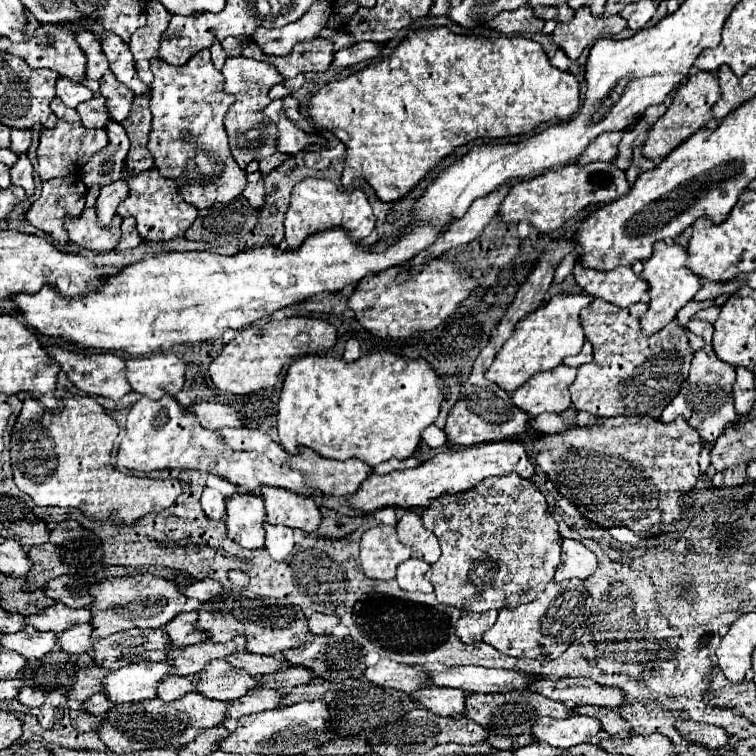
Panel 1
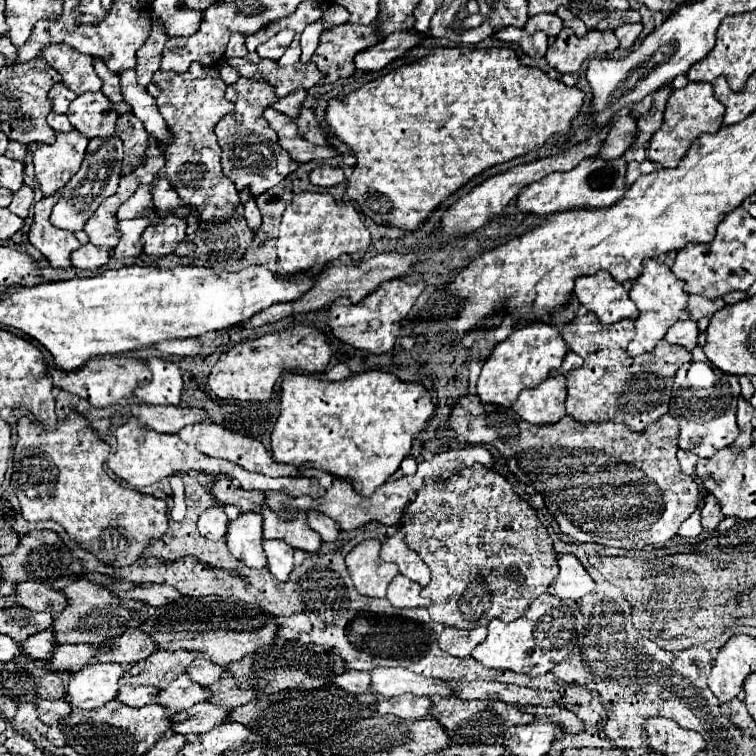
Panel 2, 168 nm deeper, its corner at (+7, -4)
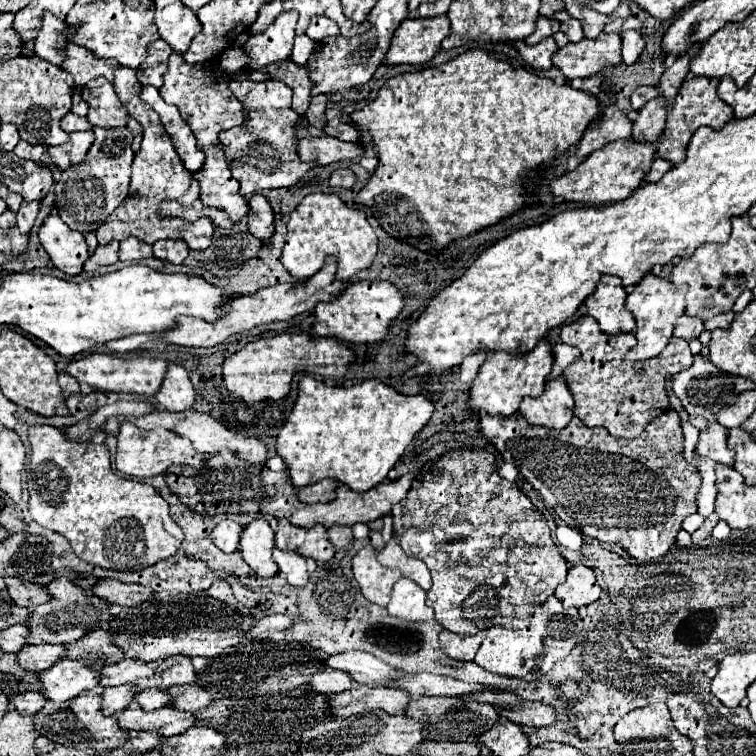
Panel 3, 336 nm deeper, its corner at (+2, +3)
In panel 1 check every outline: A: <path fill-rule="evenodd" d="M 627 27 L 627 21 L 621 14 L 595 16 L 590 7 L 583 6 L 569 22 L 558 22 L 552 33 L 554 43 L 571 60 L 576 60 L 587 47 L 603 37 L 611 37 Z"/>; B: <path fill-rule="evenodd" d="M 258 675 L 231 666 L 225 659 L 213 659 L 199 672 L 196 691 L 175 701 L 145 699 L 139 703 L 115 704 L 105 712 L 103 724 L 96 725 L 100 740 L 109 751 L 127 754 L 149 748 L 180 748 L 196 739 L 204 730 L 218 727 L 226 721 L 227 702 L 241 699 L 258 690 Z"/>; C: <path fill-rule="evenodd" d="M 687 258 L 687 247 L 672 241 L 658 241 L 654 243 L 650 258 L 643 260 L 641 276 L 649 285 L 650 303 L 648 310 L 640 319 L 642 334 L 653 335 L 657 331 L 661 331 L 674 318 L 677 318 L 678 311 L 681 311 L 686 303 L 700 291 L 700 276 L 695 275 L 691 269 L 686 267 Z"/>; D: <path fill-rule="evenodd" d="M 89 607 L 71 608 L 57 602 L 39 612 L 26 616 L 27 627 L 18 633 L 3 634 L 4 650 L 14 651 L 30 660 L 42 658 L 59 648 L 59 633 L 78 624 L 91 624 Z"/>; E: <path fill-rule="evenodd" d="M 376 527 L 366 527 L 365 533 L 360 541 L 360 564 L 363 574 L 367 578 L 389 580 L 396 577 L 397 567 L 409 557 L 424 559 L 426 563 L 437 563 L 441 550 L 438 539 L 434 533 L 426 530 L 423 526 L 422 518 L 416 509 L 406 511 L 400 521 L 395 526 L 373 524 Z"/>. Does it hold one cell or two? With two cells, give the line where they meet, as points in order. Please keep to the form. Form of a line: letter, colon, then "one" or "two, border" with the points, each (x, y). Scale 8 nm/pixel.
A: one
B: two, border (196, 691), (205, 697), (216, 698), (226, 702)
C: one
D: two, border (27, 626), (33, 626), (40, 631), (51, 630), (58, 634)
E: two, border (395, 526), (397, 538), (409, 548), (411, 556)

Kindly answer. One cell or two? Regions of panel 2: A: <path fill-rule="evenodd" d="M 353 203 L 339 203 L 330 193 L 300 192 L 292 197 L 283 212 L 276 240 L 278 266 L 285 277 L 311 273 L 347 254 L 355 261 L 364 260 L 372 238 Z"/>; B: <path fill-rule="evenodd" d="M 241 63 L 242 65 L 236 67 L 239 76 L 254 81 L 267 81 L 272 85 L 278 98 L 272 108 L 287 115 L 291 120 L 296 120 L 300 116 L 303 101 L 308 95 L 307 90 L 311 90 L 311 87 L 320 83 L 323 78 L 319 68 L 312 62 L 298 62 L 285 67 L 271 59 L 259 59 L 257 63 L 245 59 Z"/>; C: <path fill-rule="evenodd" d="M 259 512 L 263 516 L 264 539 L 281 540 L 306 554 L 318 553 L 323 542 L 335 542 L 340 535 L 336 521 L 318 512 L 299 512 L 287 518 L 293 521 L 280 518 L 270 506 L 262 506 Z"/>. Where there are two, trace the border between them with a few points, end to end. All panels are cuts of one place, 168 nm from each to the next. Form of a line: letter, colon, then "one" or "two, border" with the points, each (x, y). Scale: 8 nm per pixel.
A: one
B: two, border (306, 90), (296, 89), (278, 99)
C: two, border (306, 513), (307, 523), (323, 541)

